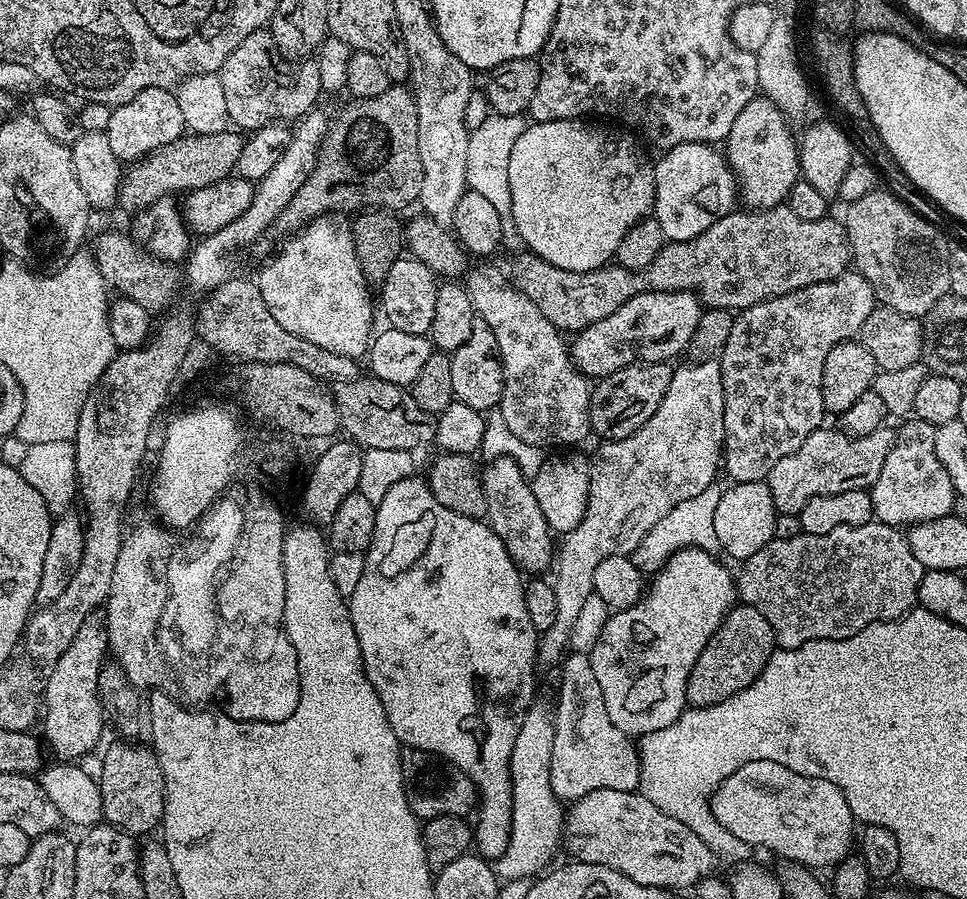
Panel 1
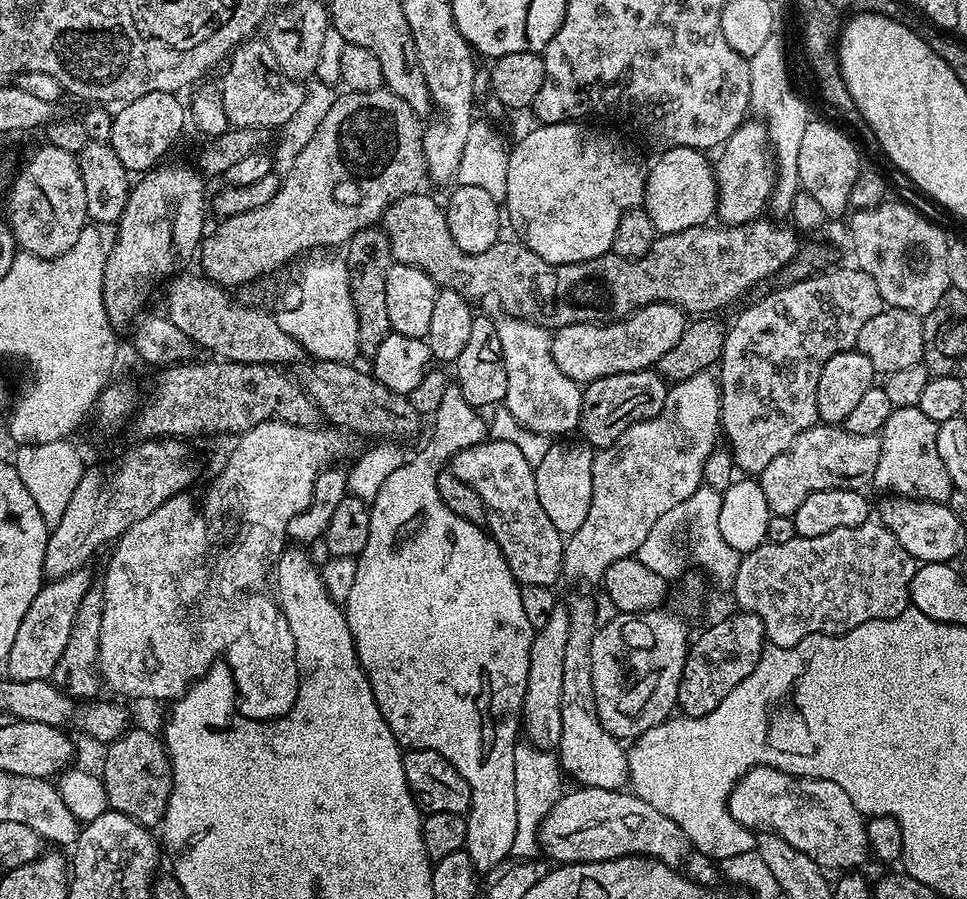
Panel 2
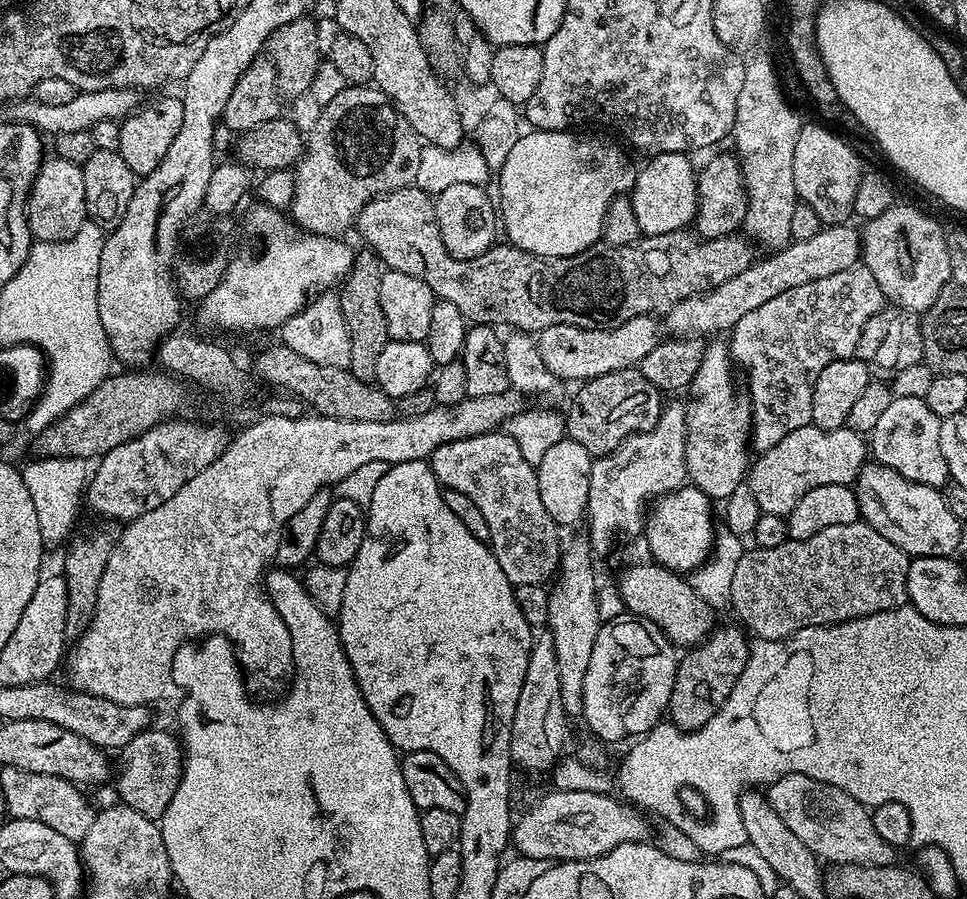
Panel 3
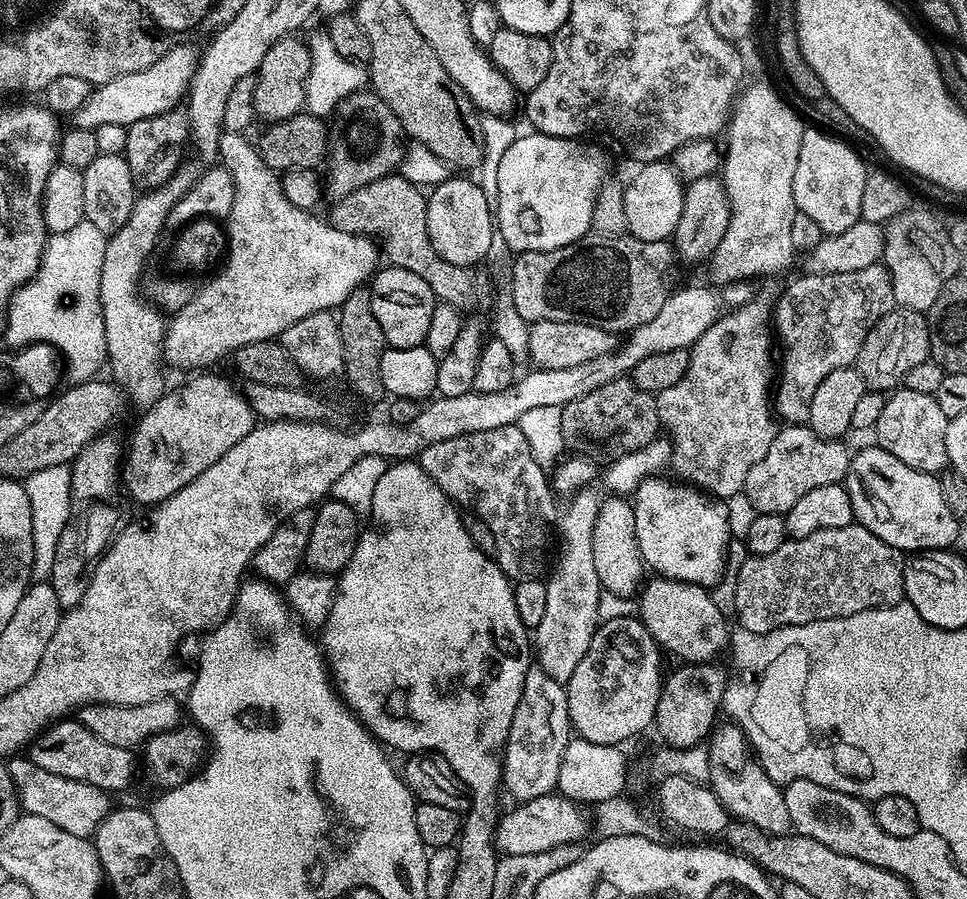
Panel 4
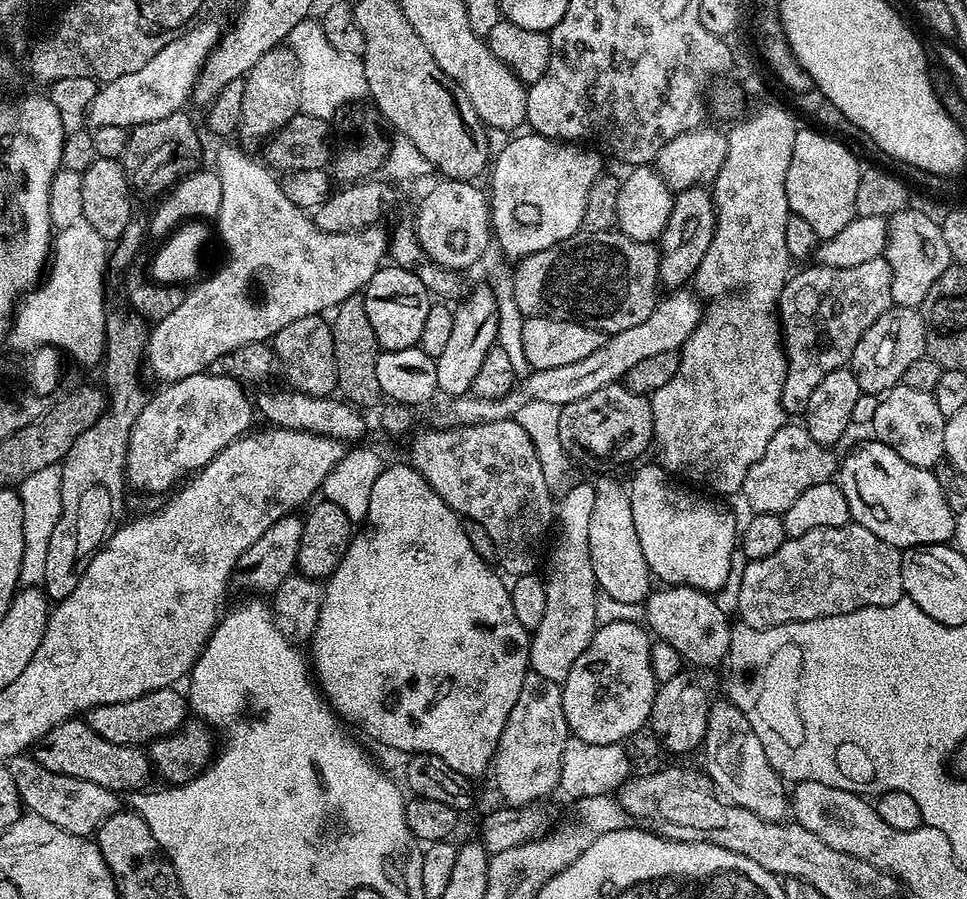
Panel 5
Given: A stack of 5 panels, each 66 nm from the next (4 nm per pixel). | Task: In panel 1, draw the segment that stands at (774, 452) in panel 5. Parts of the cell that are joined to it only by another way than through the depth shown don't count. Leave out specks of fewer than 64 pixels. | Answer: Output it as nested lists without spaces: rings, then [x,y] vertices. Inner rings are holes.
[[[821,426],[814,430],[806,442],[794,450],[794,454],[786,454],[786,458],[770,470],[766,483],[777,513],[795,516],[802,506],[806,506],[806,502],[810,502],[810,498],[842,494],[842,490],[868,490],[874,482],[878,482],[886,454],[890,454],[896,441],[896,432],[885,426],[874,430],[874,434],[850,437],[835,427],[828,427]]]

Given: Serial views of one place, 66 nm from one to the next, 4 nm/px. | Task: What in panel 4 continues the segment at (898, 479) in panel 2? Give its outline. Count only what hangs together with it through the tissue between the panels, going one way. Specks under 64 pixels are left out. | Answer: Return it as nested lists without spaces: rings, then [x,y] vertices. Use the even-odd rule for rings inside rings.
[[[897,387],[884,401],[882,418],[874,429],[875,443],[914,470],[940,474],[949,467],[946,454],[946,426],[949,417],[942,414],[935,395],[918,394],[918,390]]]

